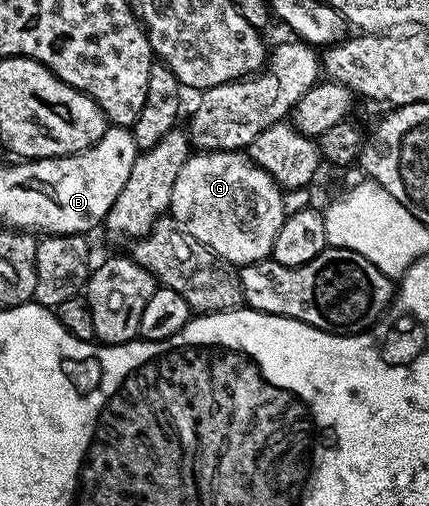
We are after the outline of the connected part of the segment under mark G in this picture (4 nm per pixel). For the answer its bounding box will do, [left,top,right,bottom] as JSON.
[170,150,284,267]

